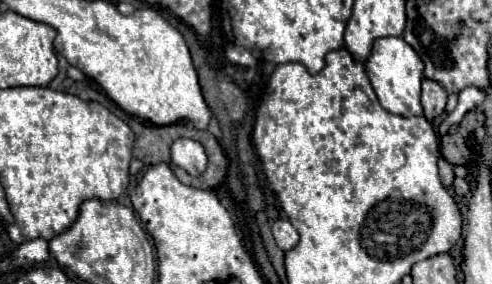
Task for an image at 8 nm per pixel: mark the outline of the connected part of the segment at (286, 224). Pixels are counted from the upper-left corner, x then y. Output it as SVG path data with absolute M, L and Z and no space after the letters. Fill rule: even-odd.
M276 219L271 230L273 230L275 242L281 250L291 250L299 242L299 232L293 228L293 224L288 219Z

